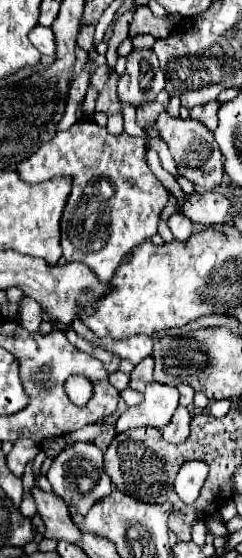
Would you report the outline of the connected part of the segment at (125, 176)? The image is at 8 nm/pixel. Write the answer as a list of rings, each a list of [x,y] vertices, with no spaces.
[[[76,122],[68,130],[58,132],[50,142],[42,144],[30,158],[26,158],[16,166],[16,174],[30,184],[50,180],[50,176],[72,178],[72,190],[60,220],[62,252],[66,254],[68,260],[78,260],[82,264],[88,264],[104,282],[112,280],[120,262],[136,246],[140,246],[144,240],[156,234],[160,214],[168,202],[168,192],[158,182],[158,178],[150,172],[144,154],[146,154],[146,146],[142,138],[132,138],[128,134],[112,136],[106,132],[106,128],[98,126],[96,122]]]

